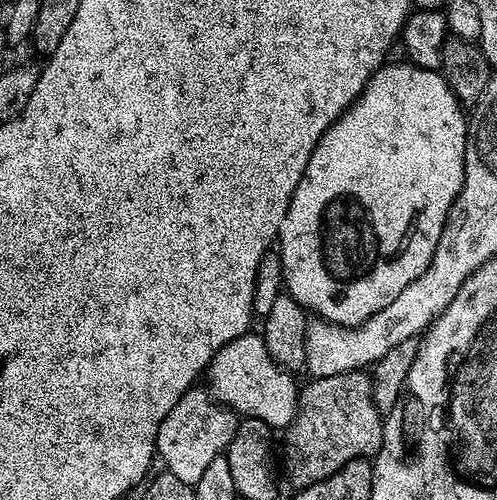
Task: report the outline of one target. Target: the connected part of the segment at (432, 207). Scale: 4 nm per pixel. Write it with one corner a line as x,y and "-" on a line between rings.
408,62
382,64
380,70
369,79
367,86
361,91
361,96
326,130
323,138
319,138
319,142
307,162
307,170
303,174
303,178
299,182
299,186
295,186
295,194
287,206
287,214
283,218
279,237
281,265
285,275
284,291
305,310
310,313
313,311
314,317
330,320
332,324
341,324
344,328
357,327
357,308
359,308
359,298
363,296
363,290
375,288
383,306
387,306
387,302
391,302
391,298
395,298
395,290
389,286
389,280
399,280
413,272
423,274
435,254
435,246
439,246
439,234
443,234
447,214
463,186
465,143
468,137
466,109
453,91
449,89
449,83
444,76
432,68
420,68

